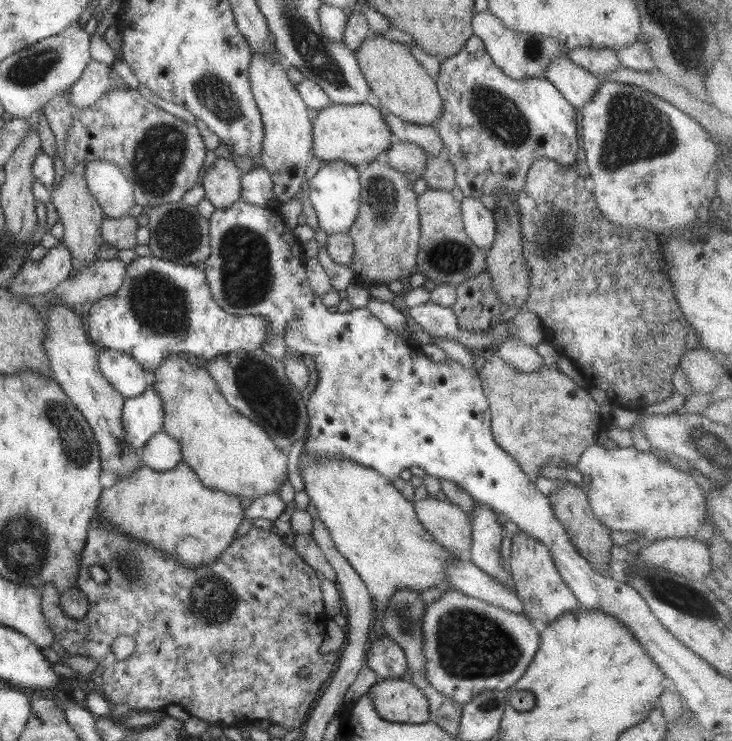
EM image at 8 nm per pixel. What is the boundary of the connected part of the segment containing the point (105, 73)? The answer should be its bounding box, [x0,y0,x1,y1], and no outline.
[67,59,129,107]

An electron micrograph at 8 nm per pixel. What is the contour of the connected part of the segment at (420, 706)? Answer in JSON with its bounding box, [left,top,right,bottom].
[368,678,429,724]

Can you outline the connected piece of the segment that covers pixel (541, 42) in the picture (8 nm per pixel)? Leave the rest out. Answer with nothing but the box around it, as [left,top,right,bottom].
[471,11,569,80]

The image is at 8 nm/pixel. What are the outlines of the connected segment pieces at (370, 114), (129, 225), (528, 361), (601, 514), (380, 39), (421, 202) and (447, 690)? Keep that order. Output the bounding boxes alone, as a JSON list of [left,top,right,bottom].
[[311,102,394,167],[101,214,139,250],[491,338,545,372],[575,444,707,542],[353,35,443,126],[415,189,486,286],[421,588,540,705]]

